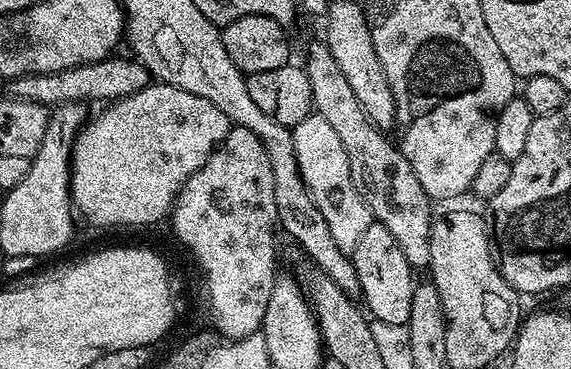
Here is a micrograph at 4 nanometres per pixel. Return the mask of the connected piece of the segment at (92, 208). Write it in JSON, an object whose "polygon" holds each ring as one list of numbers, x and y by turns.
{"polygon":[[152,82,144,90,105,105,99,116,91,115,74,140,70,157,70,199,77,215,98,228,117,224,154,224,169,217,174,199,184,182,226,141,231,122,208,98,188,94,171,84]]}

